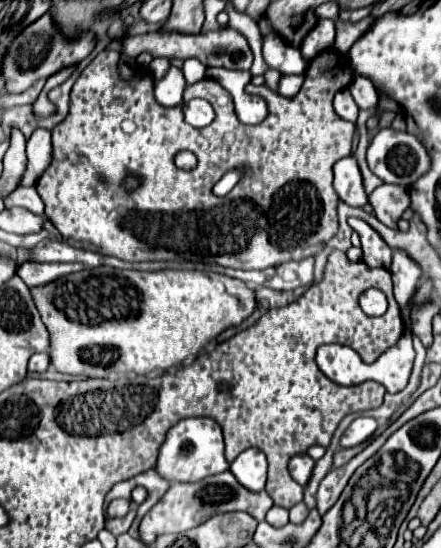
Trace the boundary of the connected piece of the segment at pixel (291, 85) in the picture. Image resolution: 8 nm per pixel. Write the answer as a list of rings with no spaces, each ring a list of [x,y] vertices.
[[[290,74],[290,76],[282,76],[280,80],[280,94],[282,96],[294,96],[296,90],[302,88],[304,76],[302,74]]]

